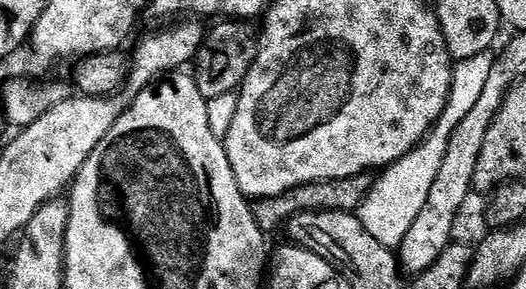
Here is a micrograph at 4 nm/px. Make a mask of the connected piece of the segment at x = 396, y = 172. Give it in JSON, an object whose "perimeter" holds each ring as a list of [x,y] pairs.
{"perimeter":[[[489,50],[475,57],[463,59],[455,65],[449,98],[436,125],[412,153],[406,154],[399,161],[387,167],[378,176],[380,178],[377,182],[375,180],[371,185],[370,192],[359,206],[358,215],[364,228],[385,247],[393,250],[398,248],[403,242],[404,236],[408,234],[413,221],[416,220],[416,216],[427,203],[428,194],[432,184],[435,183],[437,173],[440,172],[453,132],[469,112],[472,112],[472,107],[480,98],[480,93],[484,92],[484,86],[488,82],[489,73],[492,72],[495,57],[495,53]]]}

